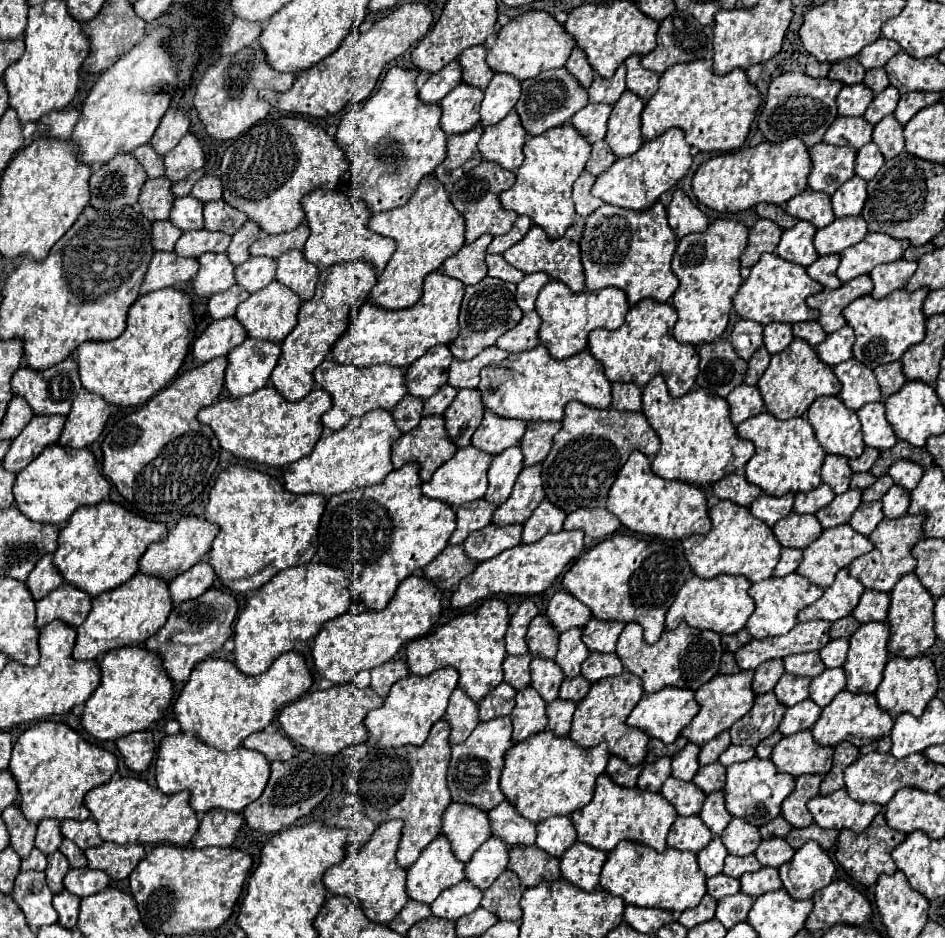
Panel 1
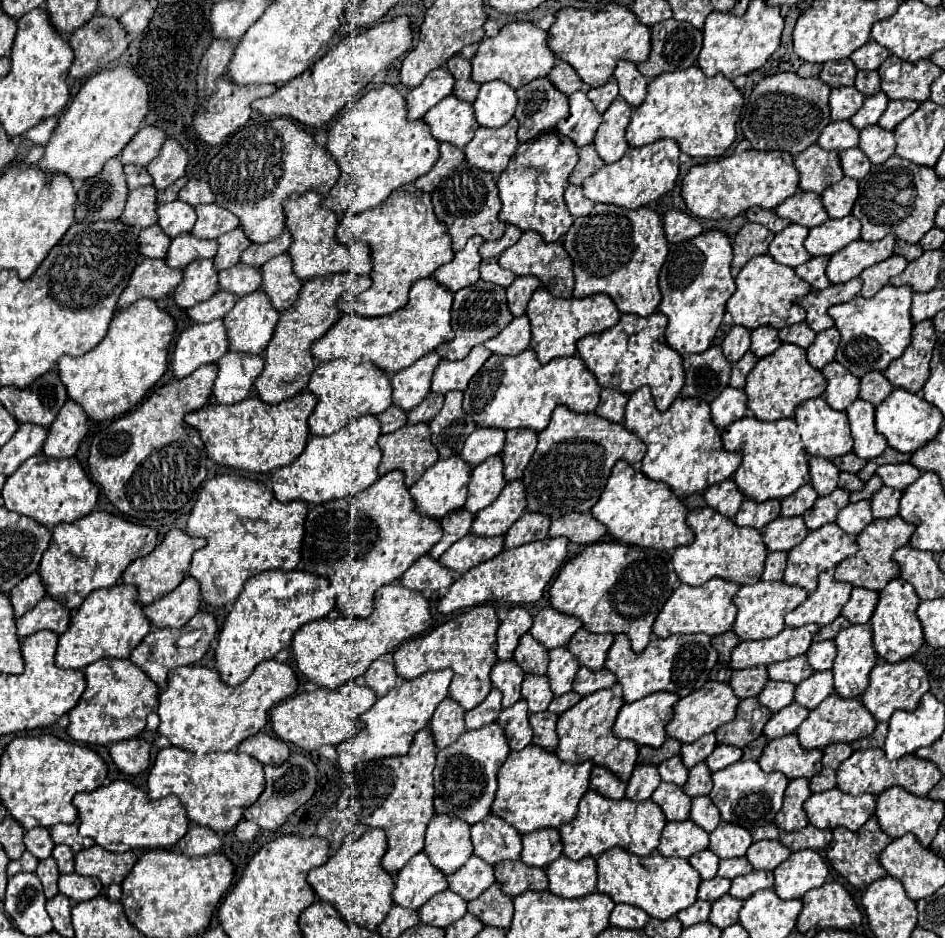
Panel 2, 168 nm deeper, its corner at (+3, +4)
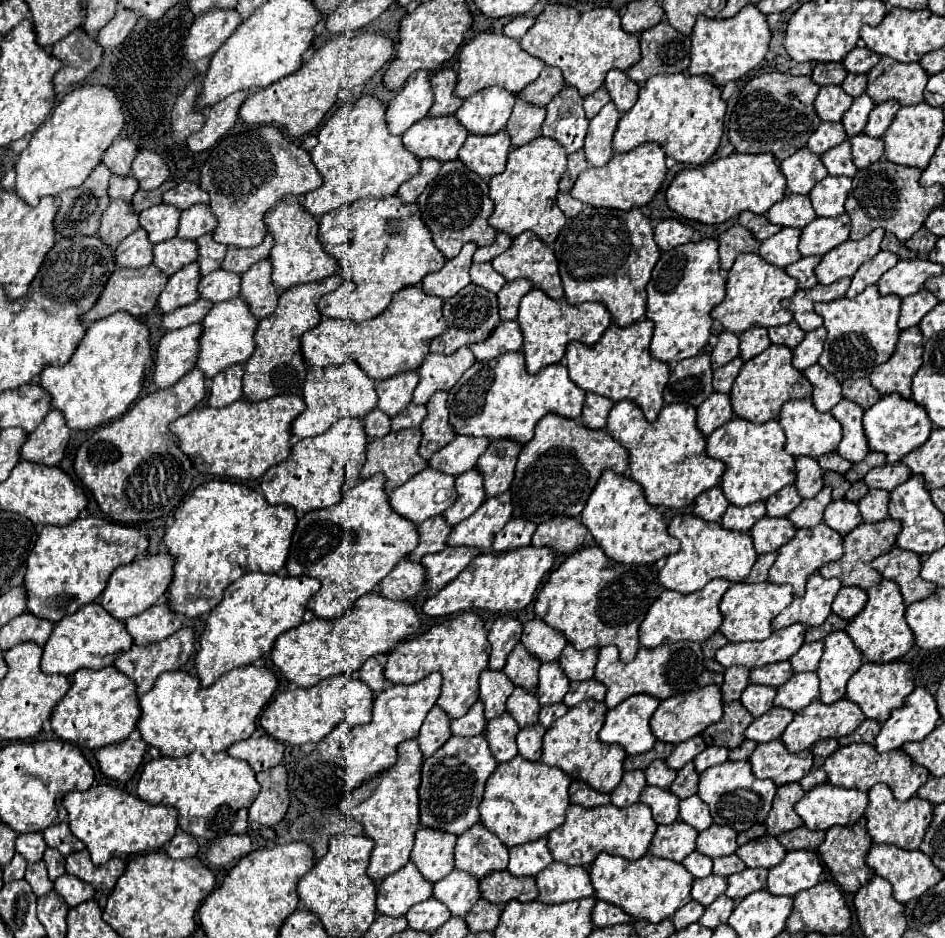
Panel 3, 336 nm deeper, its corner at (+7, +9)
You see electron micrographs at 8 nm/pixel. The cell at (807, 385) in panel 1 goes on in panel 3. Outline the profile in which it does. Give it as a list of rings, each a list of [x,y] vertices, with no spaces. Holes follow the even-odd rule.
[[[771,344],[765,352],[759,356],[747,360],[739,372],[739,376],[733,382],[731,388],[731,404],[733,412],[749,422],[767,422],[779,416],[781,406],[787,400],[793,398],[811,398],[813,386],[809,380],[793,366],[793,350],[781,346],[781,344]]]

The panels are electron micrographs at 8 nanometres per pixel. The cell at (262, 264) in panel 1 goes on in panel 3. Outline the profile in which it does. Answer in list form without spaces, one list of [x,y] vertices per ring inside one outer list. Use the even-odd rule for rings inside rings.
[[[223,268],[207,274],[199,282],[199,294],[211,302],[223,302],[237,298],[241,292],[241,276],[235,272],[225,272]]]

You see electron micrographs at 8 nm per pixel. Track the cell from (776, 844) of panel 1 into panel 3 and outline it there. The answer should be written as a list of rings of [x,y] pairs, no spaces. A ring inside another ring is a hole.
[[[761,836],[737,848],[737,856],[749,868],[773,868],[785,858],[785,854],[787,850],[773,836]]]

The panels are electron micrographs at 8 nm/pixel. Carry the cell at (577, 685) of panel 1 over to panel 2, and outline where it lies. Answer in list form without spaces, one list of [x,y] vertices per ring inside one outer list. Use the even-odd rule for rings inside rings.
[[[571,691],[571,693],[565,693],[565,695],[557,697],[557,699],[553,699],[551,705],[549,705],[549,711],[555,713],[555,715],[563,715],[569,707],[573,707],[579,701],[581,701],[581,695],[577,695],[577,693]]]

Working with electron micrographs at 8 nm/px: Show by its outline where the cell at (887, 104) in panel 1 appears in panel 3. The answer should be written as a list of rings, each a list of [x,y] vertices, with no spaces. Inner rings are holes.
[[[867,94],[853,100],[853,106],[845,112],[845,116],[841,120],[841,124],[845,126],[845,132],[847,132],[849,138],[863,132],[863,128],[867,124],[867,118],[869,118],[869,112],[873,108],[875,108],[875,102]]]

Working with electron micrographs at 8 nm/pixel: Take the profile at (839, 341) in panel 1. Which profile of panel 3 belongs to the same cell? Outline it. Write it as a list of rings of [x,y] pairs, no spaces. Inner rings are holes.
[[[823,326],[807,332],[805,340],[793,350],[793,366],[797,370],[805,370],[807,366],[813,366],[823,352],[825,338],[827,338],[827,330]]]

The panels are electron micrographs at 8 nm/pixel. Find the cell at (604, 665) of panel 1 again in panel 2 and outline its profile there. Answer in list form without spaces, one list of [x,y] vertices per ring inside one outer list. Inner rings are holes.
[[[581,667],[577,671],[577,677],[573,681],[573,691],[579,693],[581,697],[585,695],[591,695],[595,691],[601,691],[601,689],[609,689],[615,685],[615,675],[607,669],[601,669],[601,671],[589,671],[585,667]]]

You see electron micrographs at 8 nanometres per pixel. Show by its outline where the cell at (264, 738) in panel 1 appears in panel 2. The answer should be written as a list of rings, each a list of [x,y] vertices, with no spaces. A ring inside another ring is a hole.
[[[257,733],[249,739],[245,739],[237,747],[237,751],[251,755],[253,759],[257,759],[263,765],[269,765],[269,763],[279,765],[279,763],[285,763],[289,757],[289,745],[267,733]]]

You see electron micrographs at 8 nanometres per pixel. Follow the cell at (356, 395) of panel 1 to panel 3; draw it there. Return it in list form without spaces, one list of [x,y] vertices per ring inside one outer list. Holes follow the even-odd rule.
[[[345,360],[337,366],[325,366],[317,368],[311,366],[307,370],[307,378],[303,384],[303,400],[307,404],[307,410],[295,418],[291,424],[291,432],[295,438],[309,438],[323,434],[333,422],[351,416],[351,418],[363,418],[367,412],[377,408],[377,392],[375,392],[375,380],[369,378],[357,362]]]

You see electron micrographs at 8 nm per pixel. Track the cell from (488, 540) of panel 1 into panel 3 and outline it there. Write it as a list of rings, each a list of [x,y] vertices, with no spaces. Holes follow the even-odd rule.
[[[447,546],[441,552],[425,556],[421,560],[421,564],[427,568],[427,584],[429,586],[437,586],[437,588],[447,586],[479,554],[481,552],[477,548],[469,548],[469,546]]]

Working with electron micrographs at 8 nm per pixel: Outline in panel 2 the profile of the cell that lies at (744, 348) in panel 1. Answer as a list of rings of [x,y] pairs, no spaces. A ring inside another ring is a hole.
[[[733,325],[721,343],[725,359],[729,359],[729,363],[737,363],[749,351],[749,343],[751,343],[751,331],[745,327]]]

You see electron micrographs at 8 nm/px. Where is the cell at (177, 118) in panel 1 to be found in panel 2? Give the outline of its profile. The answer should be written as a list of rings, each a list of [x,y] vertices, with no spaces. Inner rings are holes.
[[[141,127],[137,135],[123,147],[119,159],[123,165],[141,165],[145,167],[153,157],[159,155],[159,149],[165,141],[165,133],[157,127]]]

